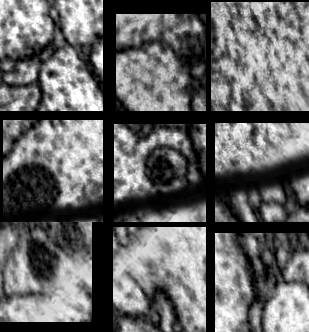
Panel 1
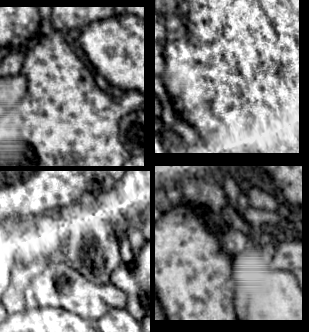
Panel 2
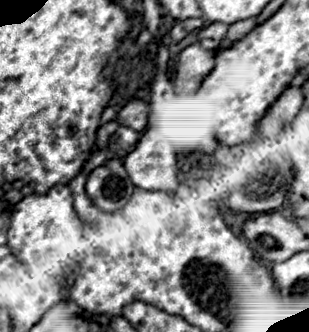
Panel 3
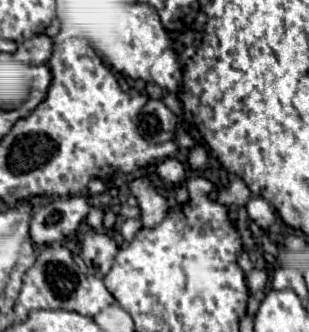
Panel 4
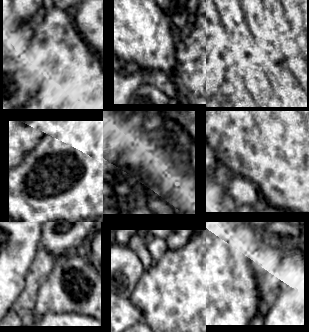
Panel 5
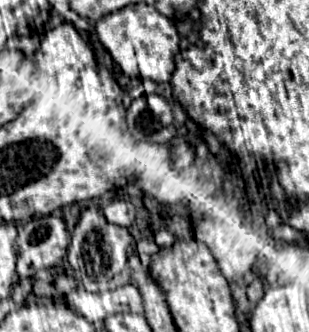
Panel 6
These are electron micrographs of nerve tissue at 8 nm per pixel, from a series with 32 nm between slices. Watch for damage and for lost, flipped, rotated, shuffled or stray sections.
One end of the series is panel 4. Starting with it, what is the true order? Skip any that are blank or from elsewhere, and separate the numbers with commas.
4, 5, 1, 2, 3, 6

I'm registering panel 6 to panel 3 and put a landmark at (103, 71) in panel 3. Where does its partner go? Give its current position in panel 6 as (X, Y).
(256, 164)

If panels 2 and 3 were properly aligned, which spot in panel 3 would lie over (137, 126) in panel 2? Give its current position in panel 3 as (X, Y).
(106, 191)

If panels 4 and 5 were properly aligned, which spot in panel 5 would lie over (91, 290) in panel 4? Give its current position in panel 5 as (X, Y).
(116, 308)

